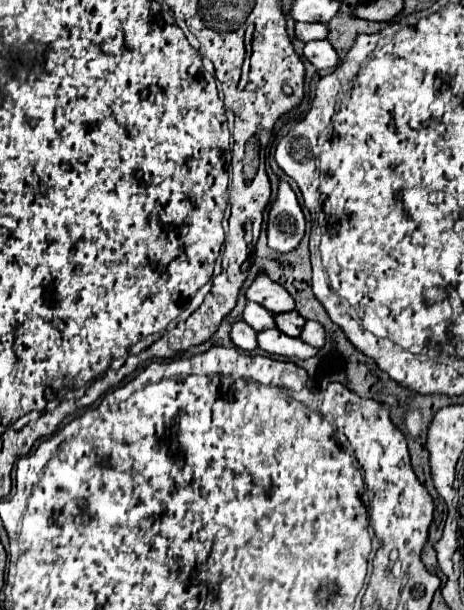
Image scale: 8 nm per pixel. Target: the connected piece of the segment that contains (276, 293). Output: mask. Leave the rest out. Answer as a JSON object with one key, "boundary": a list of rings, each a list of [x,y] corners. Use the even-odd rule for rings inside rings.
{"boundary":[[[259,274],[257,280],[249,286],[247,290],[247,300],[257,302],[265,306],[267,310],[273,310],[275,314],[279,312],[291,312],[295,310],[295,300],[293,296],[277,282],[267,278],[265,274]]]}

